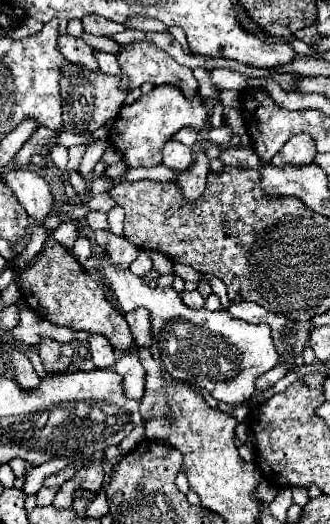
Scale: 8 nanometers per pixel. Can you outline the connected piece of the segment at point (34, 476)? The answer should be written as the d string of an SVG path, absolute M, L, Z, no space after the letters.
M53 458L49 462L43 462L39 466L33 466L25 472L25 484L23 484L23 492L27 496L31 494L37 494L37 490L43 486L43 480L49 478L51 474L57 474L61 468L65 468L67 464L75 462L75 458Z

